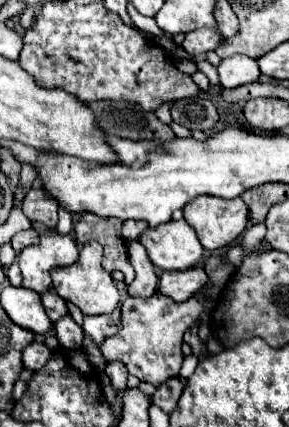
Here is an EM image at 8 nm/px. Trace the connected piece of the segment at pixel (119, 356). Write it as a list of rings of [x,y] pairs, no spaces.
[[[209,288],[209,294],[197,292],[185,302],[175,302],[161,292],[147,298],[129,296],[121,304],[121,330],[115,336],[109,336],[109,340],[101,346],[105,360],[121,360],[129,374],[137,376],[141,382],[151,382],[153,386],[167,382],[181,370],[181,344],[185,330],[189,330],[195,322],[209,320],[217,296],[219,292],[213,288]]]

